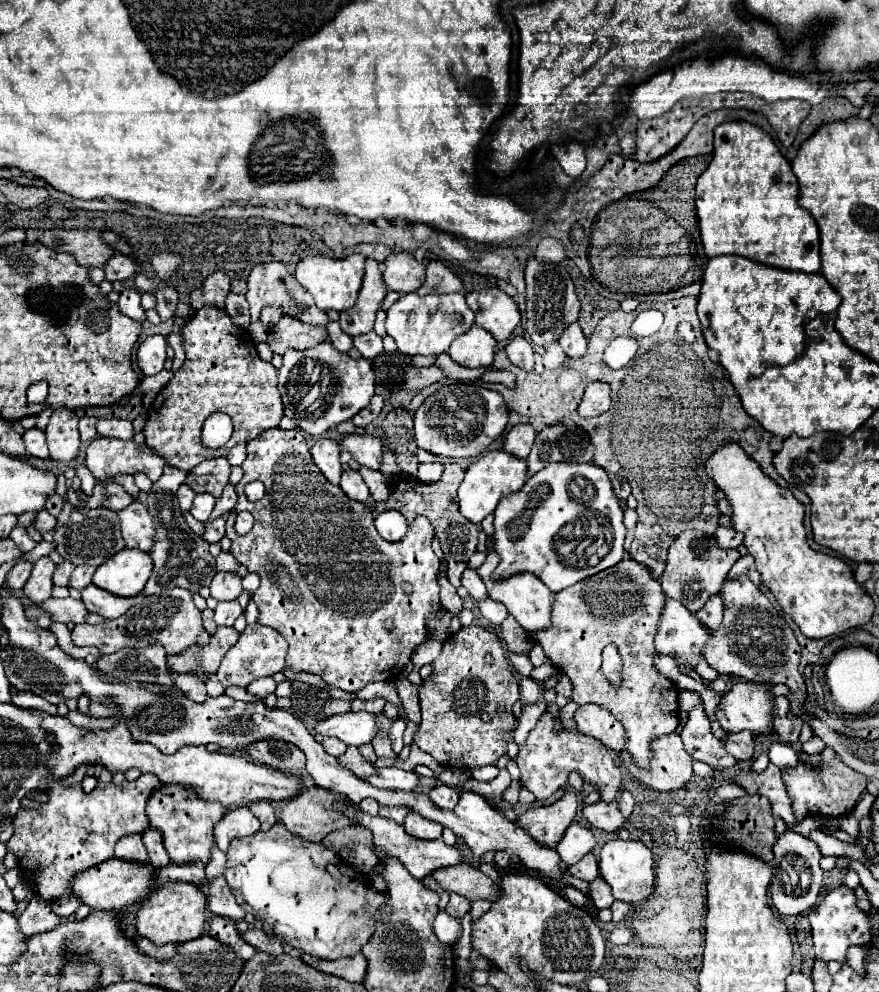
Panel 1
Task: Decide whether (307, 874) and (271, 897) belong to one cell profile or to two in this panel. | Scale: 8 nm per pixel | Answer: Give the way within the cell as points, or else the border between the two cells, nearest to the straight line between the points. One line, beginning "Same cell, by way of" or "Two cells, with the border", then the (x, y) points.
Same cell, by way of (287, 890)

